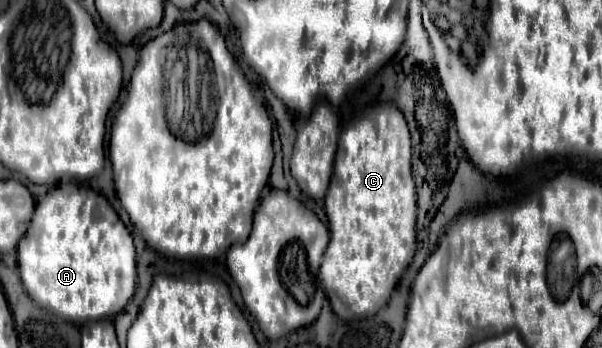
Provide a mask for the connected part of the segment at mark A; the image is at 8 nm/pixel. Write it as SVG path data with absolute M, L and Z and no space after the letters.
M73 184L49 190L45 198L37 202L33 222L17 246L17 260L23 286L33 302L69 320L101 320L115 316L135 294L137 270L133 238L105 196L95 190L77 188Z

